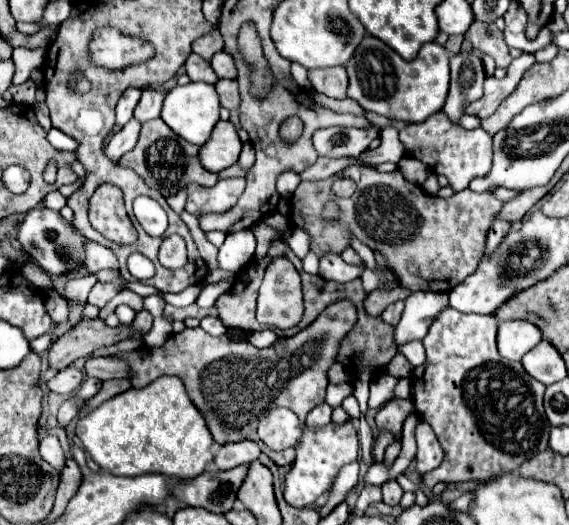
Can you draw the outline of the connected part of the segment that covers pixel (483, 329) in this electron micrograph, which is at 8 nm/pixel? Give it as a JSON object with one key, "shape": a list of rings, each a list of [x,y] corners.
{"shape":[[[447,308],[431,324],[429,334],[423,338],[427,360],[423,364],[423,374],[413,394],[415,410],[421,420],[429,422],[445,456],[439,468],[423,476],[423,484],[433,488],[439,482],[463,482],[463,480],[491,480],[507,472],[515,472],[525,460],[543,452],[549,446],[551,424],[543,410],[545,386],[535,378],[527,376],[521,362],[503,360],[495,344],[497,320],[495,316],[461,314]]]}

